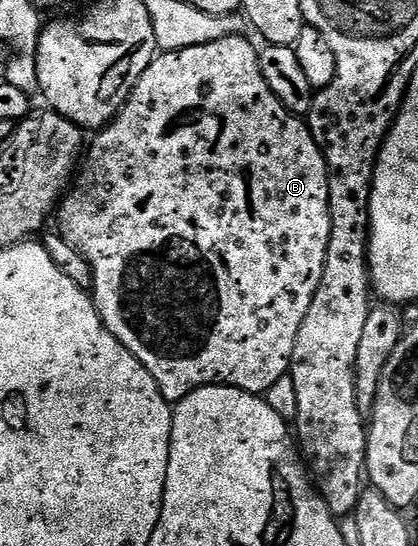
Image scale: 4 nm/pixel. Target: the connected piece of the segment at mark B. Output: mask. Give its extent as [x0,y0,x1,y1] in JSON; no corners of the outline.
[58,34,332,406]

